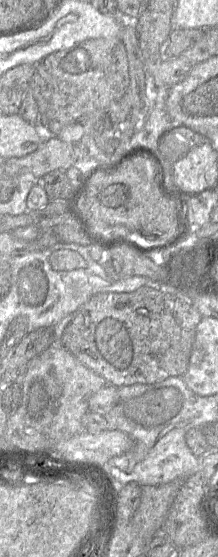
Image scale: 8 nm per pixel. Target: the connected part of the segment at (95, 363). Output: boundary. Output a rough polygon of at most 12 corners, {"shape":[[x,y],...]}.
{"shape":[[174,285],[100,293],[62,346],[120,388],[185,374],[202,317]]}

